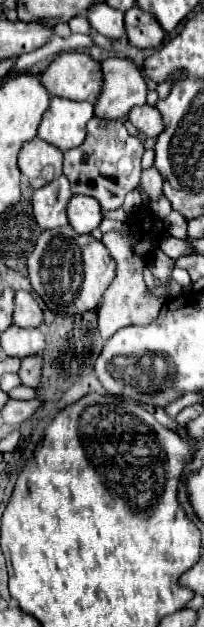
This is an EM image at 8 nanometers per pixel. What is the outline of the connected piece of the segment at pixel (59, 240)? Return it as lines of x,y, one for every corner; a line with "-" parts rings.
69,224
59,230
47,230
39,236
27,260
33,290
55,314
81,314
101,304
103,292
115,278
115,260
109,250
91,236
79,236

